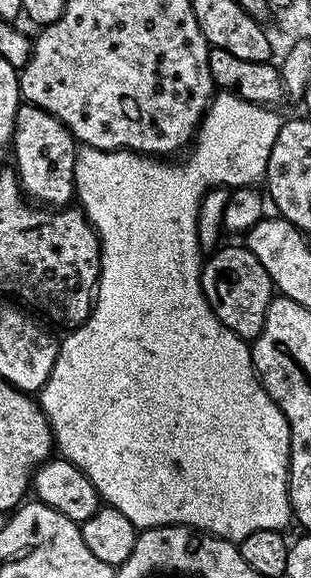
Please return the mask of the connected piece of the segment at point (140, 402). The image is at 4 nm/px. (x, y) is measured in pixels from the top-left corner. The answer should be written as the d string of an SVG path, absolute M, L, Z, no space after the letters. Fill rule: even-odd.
M229 92L215 93L210 100L209 110L202 118L192 149L185 155L187 158L183 162L163 160L158 156L143 156L133 150L101 150L83 145L77 147L74 156L74 193L77 201L82 201L81 213L85 214L93 226L98 243L102 245L98 288L94 309L90 311L88 320L82 326L73 327L67 333L70 335L61 339L52 372L40 391L40 405L50 422L57 453L86 474L105 505L124 512L124 516L128 516L128 520L132 520L132 524L139 528L191 526L193 530L214 534L218 538L228 538L238 544L252 535L252 532L259 532L261 529L281 531L292 522L289 492L290 429L280 408L270 399L259 382L258 375L254 373L252 350L247 339L224 328L216 312L212 312L202 291L200 258L198 262L198 209L202 203L202 195L215 188L248 186L257 183L257 178L259 181L265 175L272 144L276 144L276 136L284 121L283 115L278 115L278 112L274 108L252 104Z

